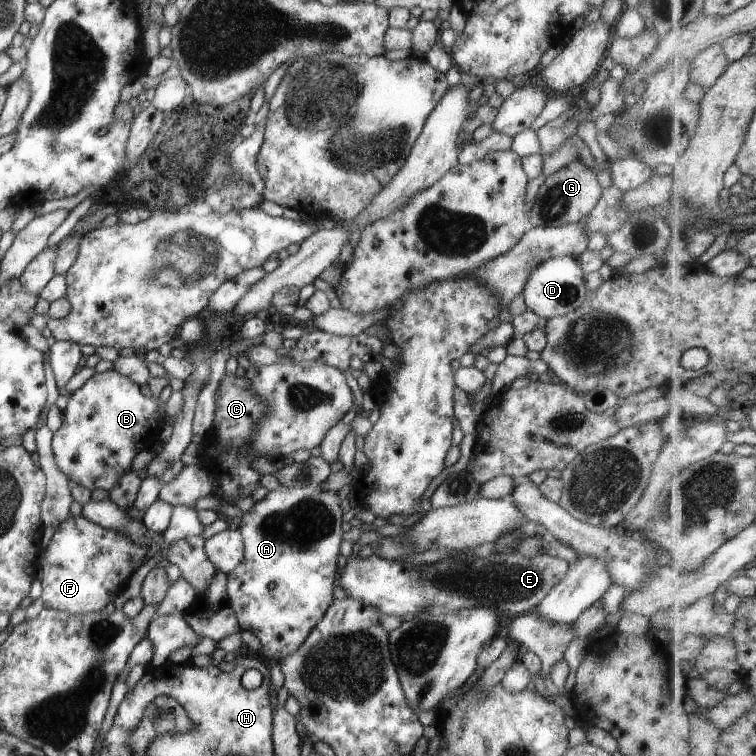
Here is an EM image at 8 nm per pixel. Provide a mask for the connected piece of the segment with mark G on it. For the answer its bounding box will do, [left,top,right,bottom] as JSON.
[527,160,601,227]

